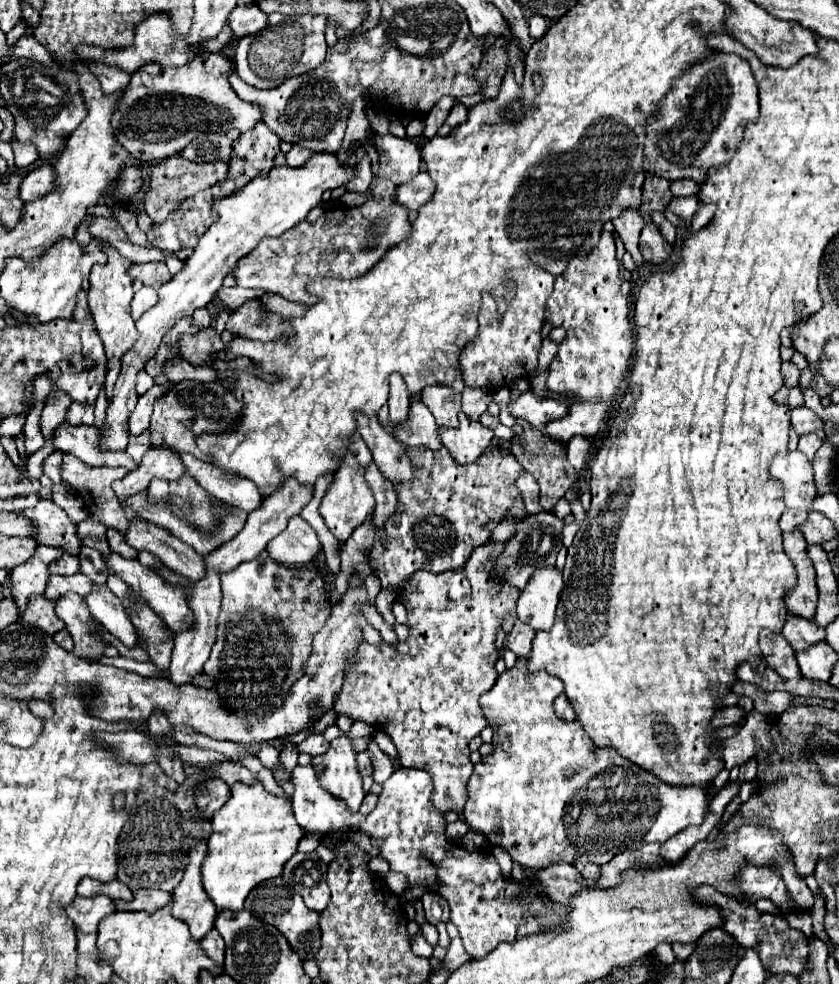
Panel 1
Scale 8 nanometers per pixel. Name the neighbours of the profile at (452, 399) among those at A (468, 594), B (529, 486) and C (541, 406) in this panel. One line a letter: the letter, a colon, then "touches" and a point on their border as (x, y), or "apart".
A: apart
B: apart
C: apart

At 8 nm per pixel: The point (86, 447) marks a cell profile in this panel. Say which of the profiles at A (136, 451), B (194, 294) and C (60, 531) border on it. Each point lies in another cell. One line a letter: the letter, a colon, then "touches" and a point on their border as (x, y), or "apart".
A: touches (131, 458)
B: touches (106, 450)
C: apart

